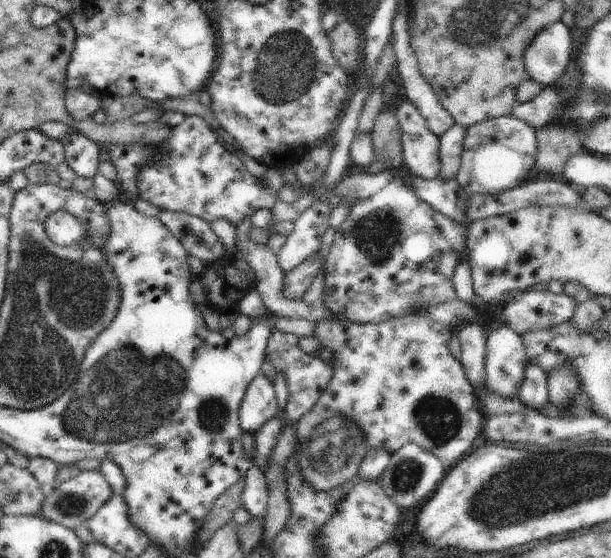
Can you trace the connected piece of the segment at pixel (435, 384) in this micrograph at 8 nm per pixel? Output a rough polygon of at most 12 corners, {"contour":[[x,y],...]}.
{"contour":[[427,315],[315,323],[333,375],[296,423],[457,463],[486,415]]}

